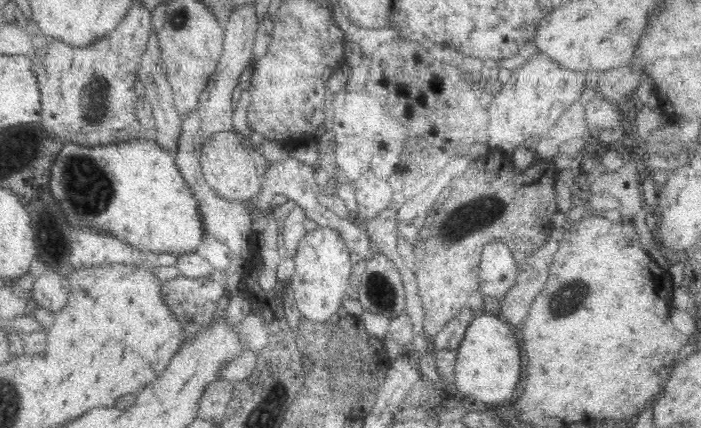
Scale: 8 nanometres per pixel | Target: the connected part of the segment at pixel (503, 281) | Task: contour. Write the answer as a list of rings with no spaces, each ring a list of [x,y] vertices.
[[[500,239],[485,244],[478,264],[480,288],[492,296],[492,304],[496,304],[517,280],[516,262],[512,258],[510,248]]]

